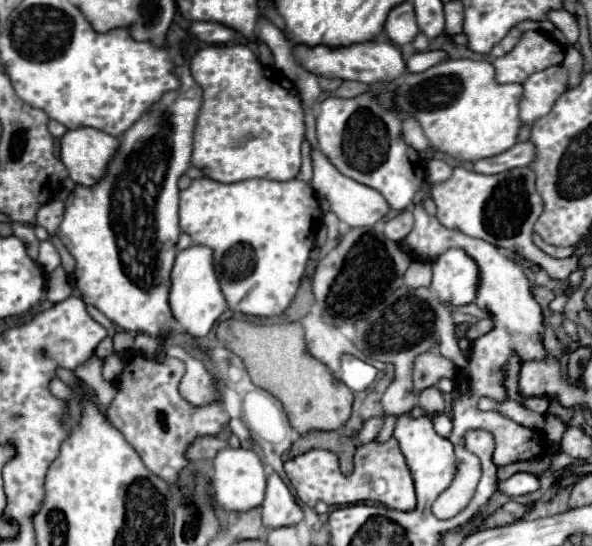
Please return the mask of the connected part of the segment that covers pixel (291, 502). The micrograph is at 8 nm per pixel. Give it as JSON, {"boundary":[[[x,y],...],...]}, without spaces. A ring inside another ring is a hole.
{"boundary":[[[269,471],[267,475],[267,495],[261,505],[261,515],[267,529],[295,525],[303,519],[303,509],[275,471]]]}

